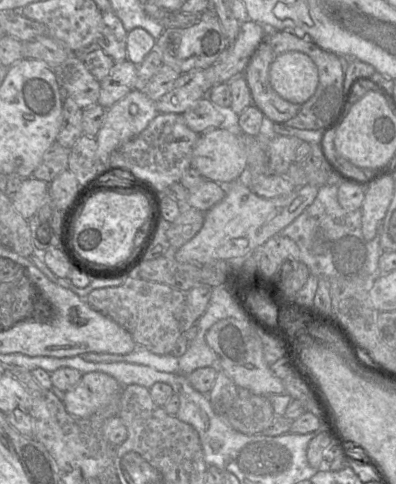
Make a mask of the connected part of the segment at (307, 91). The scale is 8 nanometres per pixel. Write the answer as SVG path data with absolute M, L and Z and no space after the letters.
M291 51L280 54L272 62L269 81L281 98L302 105L315 93L319 76L317 67L309 56Z

